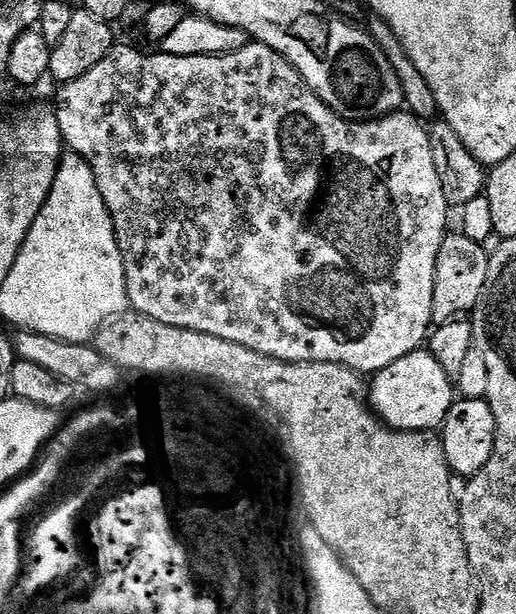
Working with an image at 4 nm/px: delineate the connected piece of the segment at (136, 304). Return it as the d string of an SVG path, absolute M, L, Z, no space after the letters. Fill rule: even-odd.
M249 41L248 45L229 54L195 54L194 56L178 56L177 54L139 54L132 46L113 45L112 50L86 76L78 76L78 80L65 82L56 94L54 109L60 137L63 145L71 153L90 164L94 172L94 180L98 184L98 192L102 192L102 200L112 217L112 227L116 233L116 243L124 265L124 279L128 289L128 301L131 309L138 314L145 314L154 320L162 320L162 324L170 324L174 328L190 328L194 332L206 332L206 336L219 336L221 340L230 340L234 344L242 344L242 348L250 348L259 354L277 358L283 362L329 362L348 366L364 376L371 376L377 370L394 364L394 360L402 360L410 352L421 349L433 329L432 309L434 308L434 276L438 264L438 252L442 248L444 235L449 233L448 210L450 204L444 195L442 180L438 176L438 168L434 164L434 152L430 152L430 140L425 123L411 112L388 114L384 118L376 118L373 122L347 122L339 118L325 102L304 85L300 73L296 71L278 52L260 42Z

